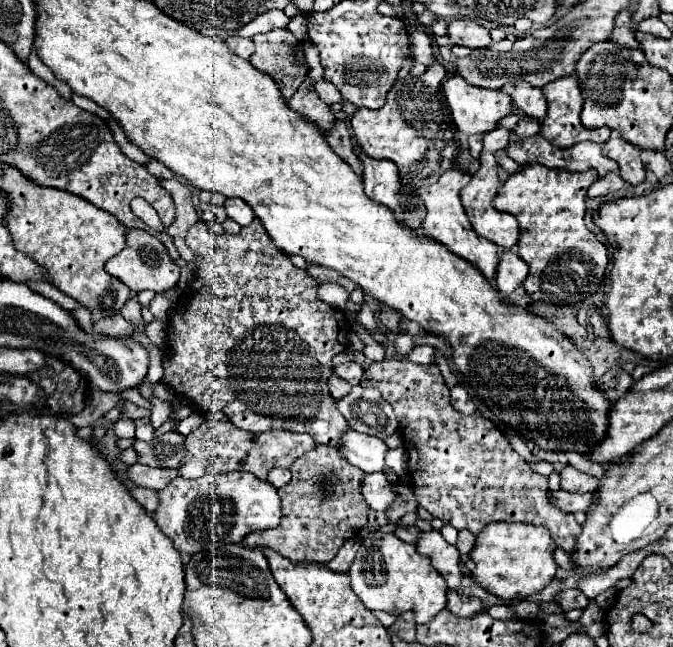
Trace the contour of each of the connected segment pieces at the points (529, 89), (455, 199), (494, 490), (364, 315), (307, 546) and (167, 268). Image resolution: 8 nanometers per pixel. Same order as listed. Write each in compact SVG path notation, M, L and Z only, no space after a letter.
M518 79L518 81L510 81L502 87L504 93L508 93L512 97L512 101L518 105L520 111L524 111L526 115L534 117L534 119L542 119L546 115L546 99L542 95L542 89L526 85L526 81Z
M448 169L440 175L440 179L430 185L428 189L424 189L422 193L418 193L418 197L424 201L424 207L426 207L426 217L422 221L422 229L428 237L434 237L436 241L444 243L452 253L460 255L462 259L474 263L488 279L494 277L496 273L496 265L498 265L498 245L494 245L492 241L488 239L482 239L480 235L474 233L470 221L468 221L468 215L460 203L460 189L464 185L470 183L470 173L466 171L460 171L460 169Z
M390 357L378 363L372 363L364 371L362 387L374 387L382 393L382 399L394 407L394 413L400 421L400 431L406 439L404 447L408 451L408 471L414 483L414 495L418 507L426 509L430 515L442 519L444 523L460 529L470 529L480 533L492 521L522 521L530 525L542 525L550 529L552 539L568 555L576 549L576 537L582 533L582 527L576 523L574 515L558 509L548 499L548 477L530 469L526 461L512 449L510 441L502 431L482 415L462 415L450 405L450 391L444 383L444 377L436 365L416 365L406 357Z
M364 305L362 309L360 309L360 313L358 313L358 323L362 323L366 329L370 329L370 331L374 331L376 327L378 327L378 323L376 323L376 317L374 317L374 311L368 307L368 305Z
M316 445L298 457L292 467L292 479L286 487L278 489L282 499L284 517L278 527L262 533L250 533L242 539L242 545L270 547L292 561L304 563L328 563L344 541L358 537L360 529L368 521L370 505L362 497L362 469L350 465L338 449L328 445Z
M128 229L126 237L128 237L126 247L106 263L106 271L110 275L124 281L136 293L146 291L146 289L152 289L156 293L164 293L166 289L170 289L178 283L180 267L172 261L172 257L168 255L166 247L160 239L154 239L150 233L146 233L142 229Z

